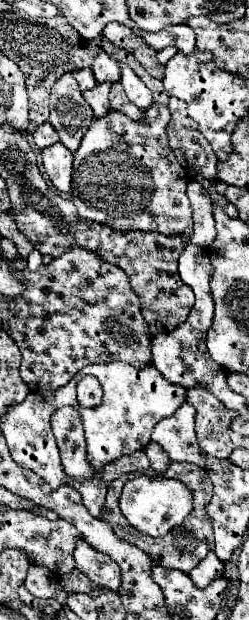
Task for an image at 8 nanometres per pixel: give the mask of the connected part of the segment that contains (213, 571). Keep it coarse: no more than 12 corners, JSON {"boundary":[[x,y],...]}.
{"boundary":[[210,550],[188,572],[198,588],[208,586],[224,570],[222,560]]}

